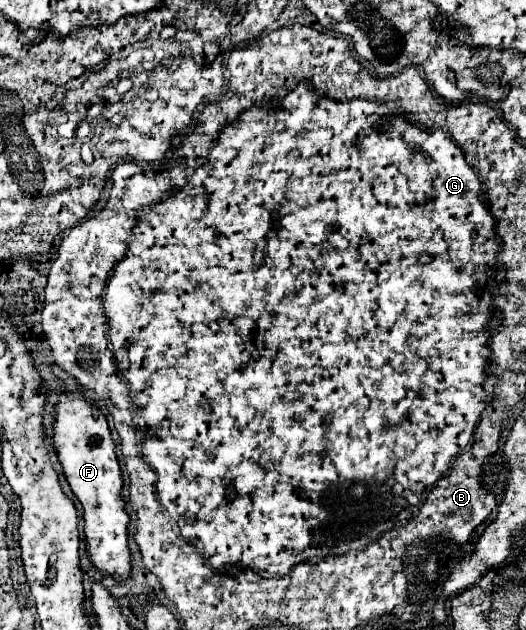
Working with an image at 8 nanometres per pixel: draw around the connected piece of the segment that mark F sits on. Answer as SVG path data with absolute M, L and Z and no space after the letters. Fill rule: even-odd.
M78 394L58 396L58 406L56 406L56 424L54 424L54 444L58 448L58 458L64 466L66 480L74 492L74 496L80 500L84 508L84 534L86 534L86 556L92 560L92 566L98 568L102 574L110 574L118 584L130 578L130 548L128 548L128 524L130 516L124 506L122 498L122 472L118 466L118 458L114 452L114 442L108 430L106 416L96 414L90 402L84 402Z

